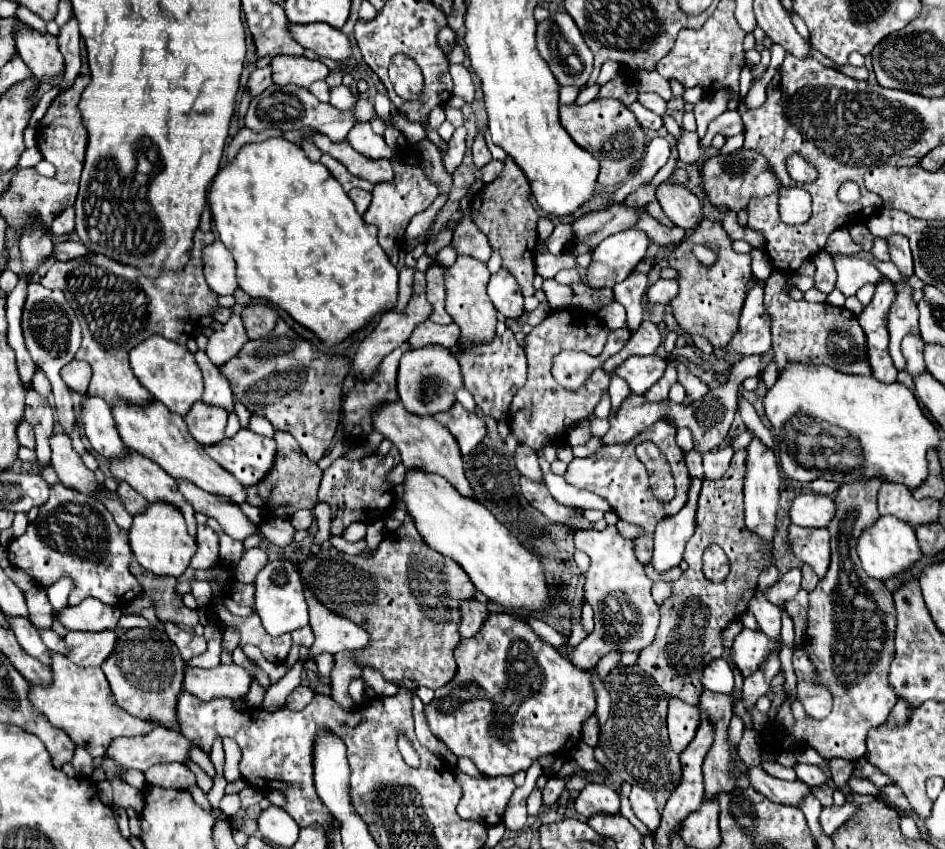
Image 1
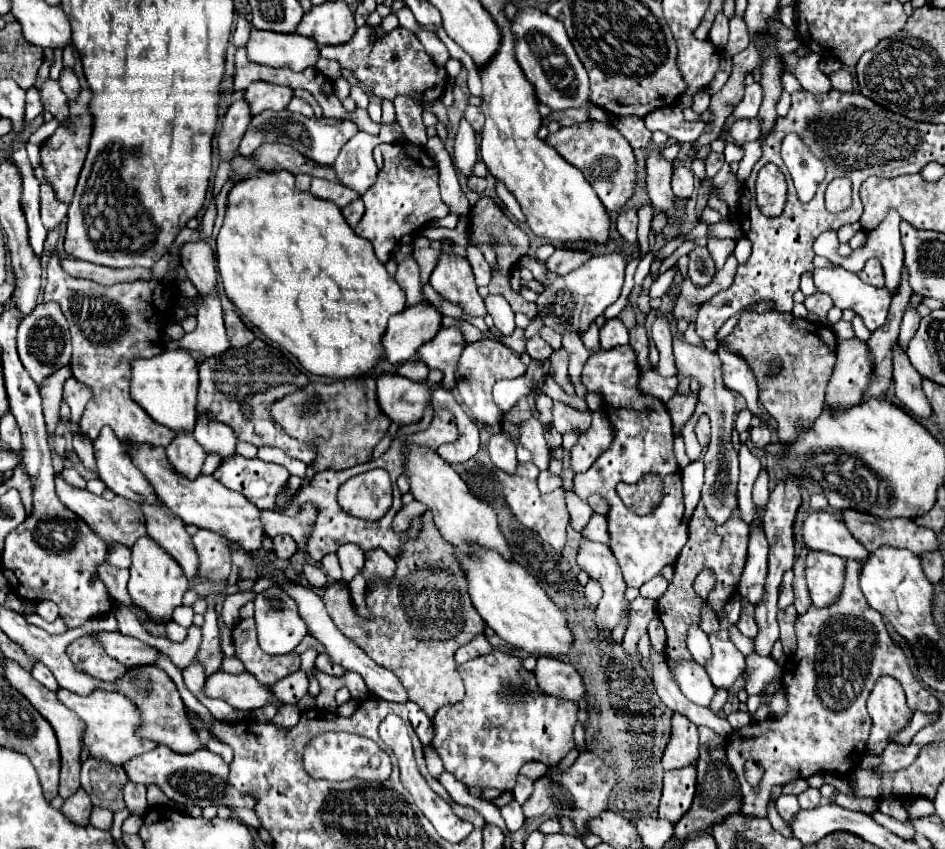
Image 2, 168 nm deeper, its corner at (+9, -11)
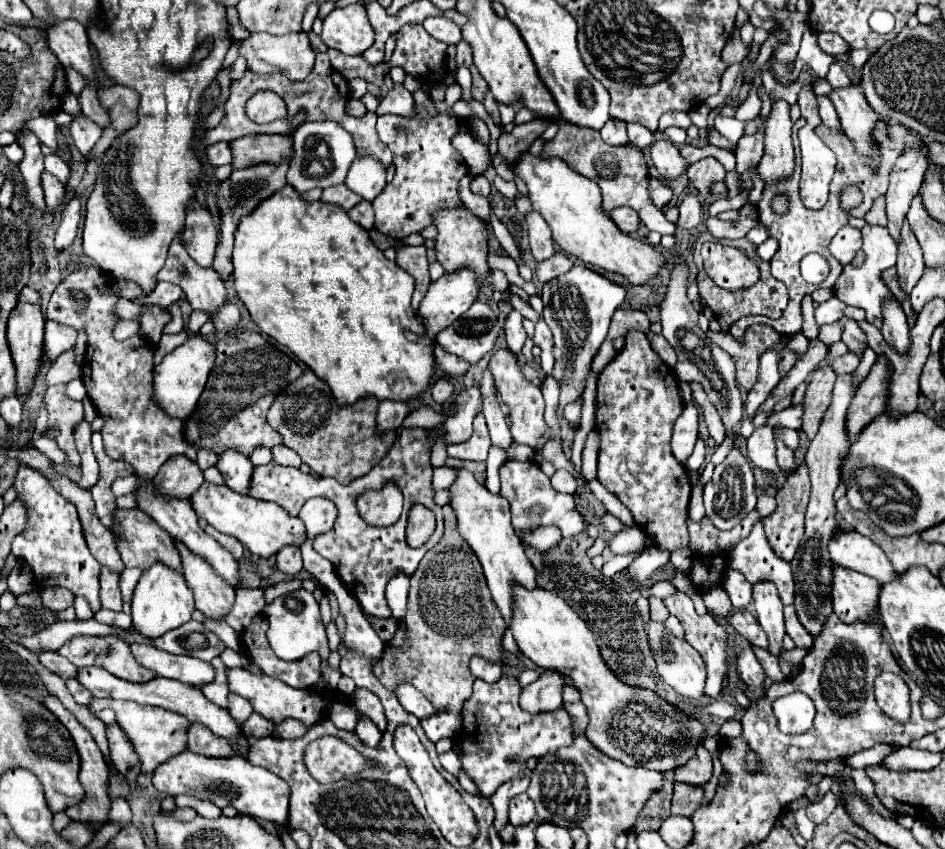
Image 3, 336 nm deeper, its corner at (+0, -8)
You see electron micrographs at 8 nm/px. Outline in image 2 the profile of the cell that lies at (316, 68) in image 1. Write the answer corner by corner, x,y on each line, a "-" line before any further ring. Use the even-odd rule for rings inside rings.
252,83
244,91
244,101
250,107
250,115
260,115
266,109
272,111
282,111
292,99
292,89
290,87
280,87
280,85
270,85
270,83

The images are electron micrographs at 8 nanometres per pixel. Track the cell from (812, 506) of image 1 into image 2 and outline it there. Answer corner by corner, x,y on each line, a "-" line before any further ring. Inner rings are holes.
824,511
812,513
804,523
804,543
812,551
824,551
830,555
838,555
842,559
854,559
864,565
870,553
864,545
854,539
854,535
846,529
846,525

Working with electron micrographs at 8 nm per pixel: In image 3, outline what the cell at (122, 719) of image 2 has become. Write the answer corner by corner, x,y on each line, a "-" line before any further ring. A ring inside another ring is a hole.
91,698
87,708
93,716
97,716
105,708
111,708
115,712
117,724
129,738
135,754
139,756
141,772
145,772
145,774
151,774
153,768
157,768
163,760
185,750
185,730
187,730
189,720
171,710
163,710
159,706
143,706
143,704
135,704
131,700
113,700
113,698
107,698
107,700

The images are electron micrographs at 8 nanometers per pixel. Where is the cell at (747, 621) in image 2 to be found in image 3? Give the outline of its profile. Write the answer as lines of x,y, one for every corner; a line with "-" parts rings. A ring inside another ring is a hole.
733,610
733,614
729,616
729,622
733,624
733,628
743,634
753,646
759,648
767,648
767,634
763,632
761,624
757,622
757,618
749,612
749,610

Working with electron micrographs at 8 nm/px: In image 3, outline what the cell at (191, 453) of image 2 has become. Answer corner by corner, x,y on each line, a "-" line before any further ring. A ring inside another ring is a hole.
171,456
157,472
155,482
163,492
171,492
171,496
189,498
203,484
203,470
187,456

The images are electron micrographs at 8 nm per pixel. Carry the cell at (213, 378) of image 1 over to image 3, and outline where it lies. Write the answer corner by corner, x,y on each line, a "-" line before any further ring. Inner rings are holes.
223,450
219,454
219,460
217,460
217,468
225,480
225,484
239,492
239,494
247,494
247,484
251,482
251,472
253,472
253,464
251,460
237,452
237,450

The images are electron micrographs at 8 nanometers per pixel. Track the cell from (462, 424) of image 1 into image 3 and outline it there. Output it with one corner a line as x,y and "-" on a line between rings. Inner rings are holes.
479,414
473,422
473,436
463,442
463,444
455,444
455,446
447,446
447,454
451,458
461,458
461,460
487,460
487,452
491,448
491,440
489,440
489,432
487,432
487,424
483,414

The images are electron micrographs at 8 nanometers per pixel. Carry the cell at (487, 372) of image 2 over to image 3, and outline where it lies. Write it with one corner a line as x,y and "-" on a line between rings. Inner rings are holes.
497,348
487,364
487,370
493,374
495,380
495,388
499,390
503,403
509,406
509,418
511,420
511,434
513,440
519,444
529,444
531,448
539,450
545,440
549,438
549,428
545,424
544,410
545,401
539,386
535,386
533,382
529,382
523,374
521,368
521,360
509,352
507,348

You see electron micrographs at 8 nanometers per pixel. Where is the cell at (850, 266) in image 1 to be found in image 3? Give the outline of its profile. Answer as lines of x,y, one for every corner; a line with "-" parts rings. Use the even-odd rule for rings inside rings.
867,224
867,226
861,230
861,234
863,234
863,252
867,254
867,256
865,256
865,262
863,262
861,268
853,268
853,266
849,266
849,264
843,268
843,272
841,272
841,276
839,276
837,284
835,284
835,296
837,296
839,300
843,300
847,306
863,308
863,310
867,312
867,322
873,324
875,328
881,328
881,326
883,326
883,302
887,302
887,300
893,298
893,294
885,288
885,284
883,284
883,280
881,280
881,272
887,270
887,268
891,268
891,266
895,266
897,261
897,244
893,242
893,238
889,236
889,232
885,226
871,226
871,224

